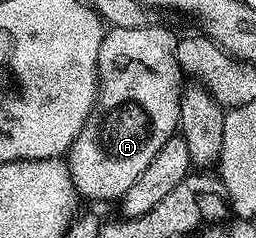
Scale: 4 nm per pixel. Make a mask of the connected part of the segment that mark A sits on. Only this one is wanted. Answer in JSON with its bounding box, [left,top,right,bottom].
[68,25,184,200]

